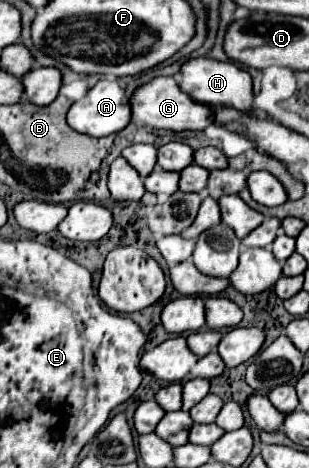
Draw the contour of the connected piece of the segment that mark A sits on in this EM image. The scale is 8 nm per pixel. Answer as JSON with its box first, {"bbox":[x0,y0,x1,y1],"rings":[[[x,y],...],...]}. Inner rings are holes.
{"bbox":[67,79,131,137],"rings":[[[101,79],[95,87],[89,89],[89,93],[83,99],[79,99],[77,103],[71,105],[71,109],[67,113],[67,123],[75,131],[91,135],[91,137],[105,137],[105,135],[111,135],[111,133],[119,133],[131,123],[129,97],[131,95],[127,95],[125,87],[121,87],[117,81]]]}

